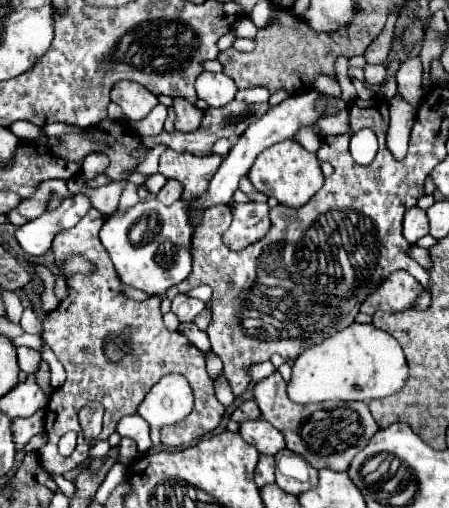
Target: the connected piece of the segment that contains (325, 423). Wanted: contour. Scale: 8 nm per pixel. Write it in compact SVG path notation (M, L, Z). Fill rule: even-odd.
M279 371L255 383L253 397L261 409L261 417L283 433L287 449L305 457L309 465L313 465L315 469L327 467L331 471L347 471L351 459L363 449L363 445L367 445L371 435L375 435L375 431L379 429L375 419L371 417L367 403L327 401L327 403L299 405L287 397L285 387L287 383L279 375Z

